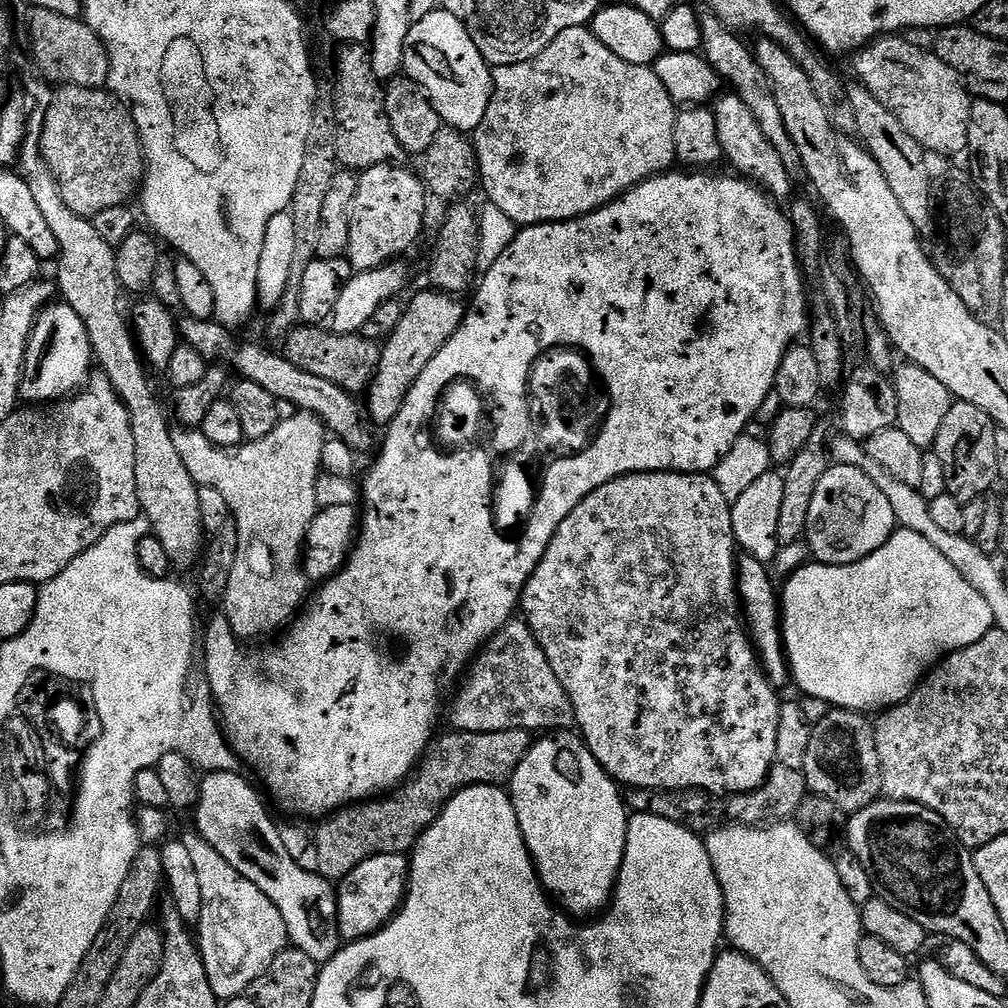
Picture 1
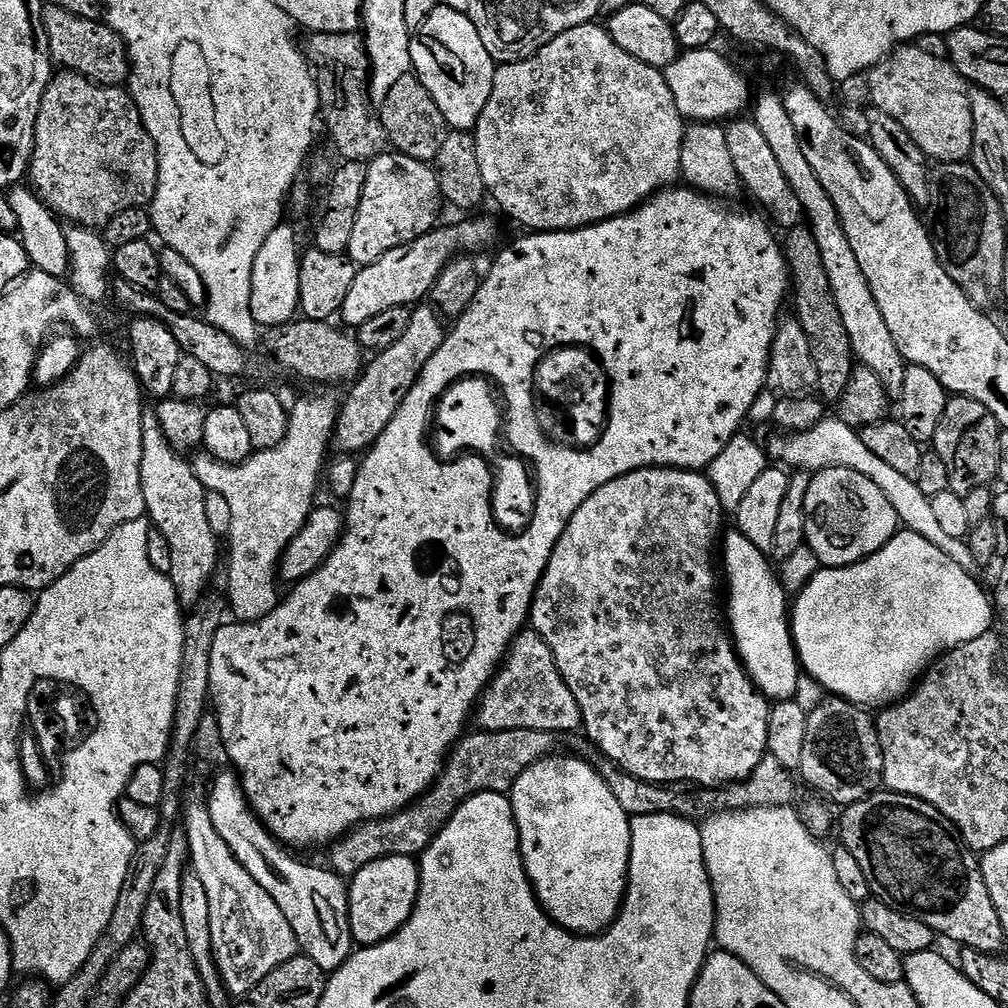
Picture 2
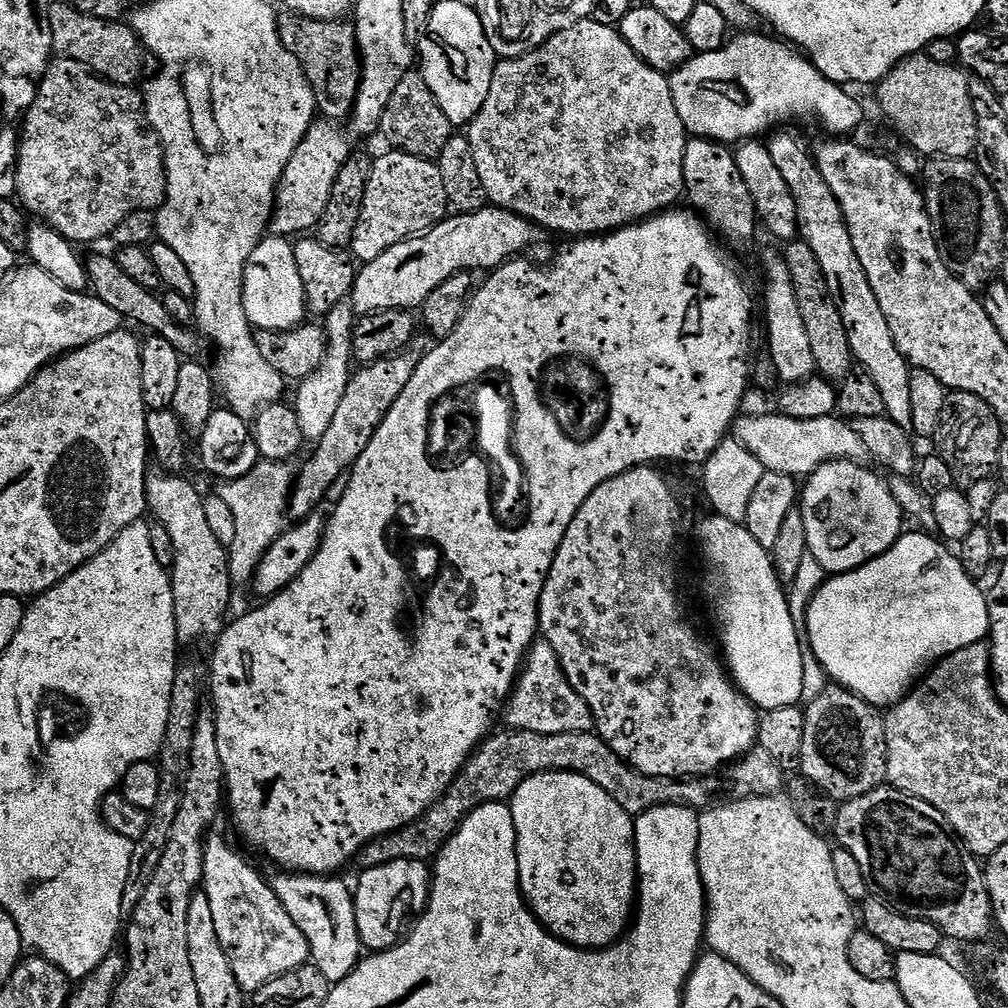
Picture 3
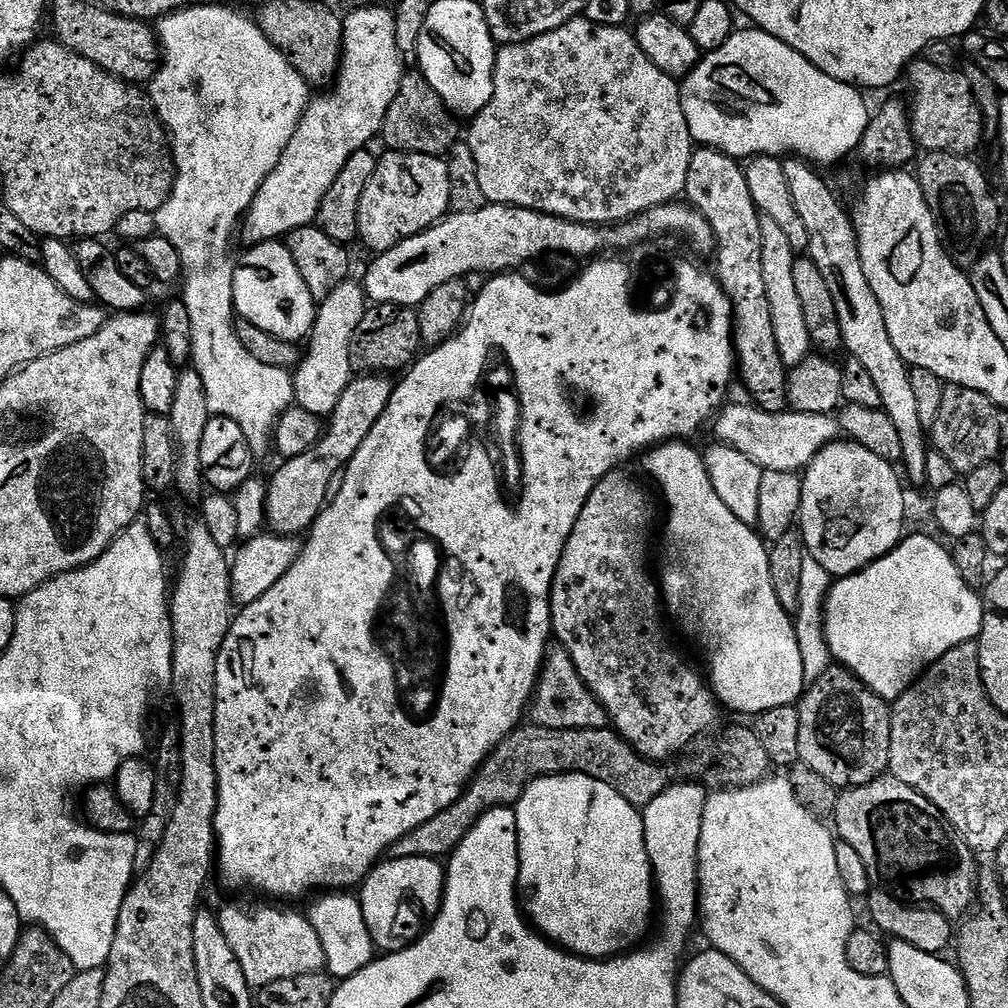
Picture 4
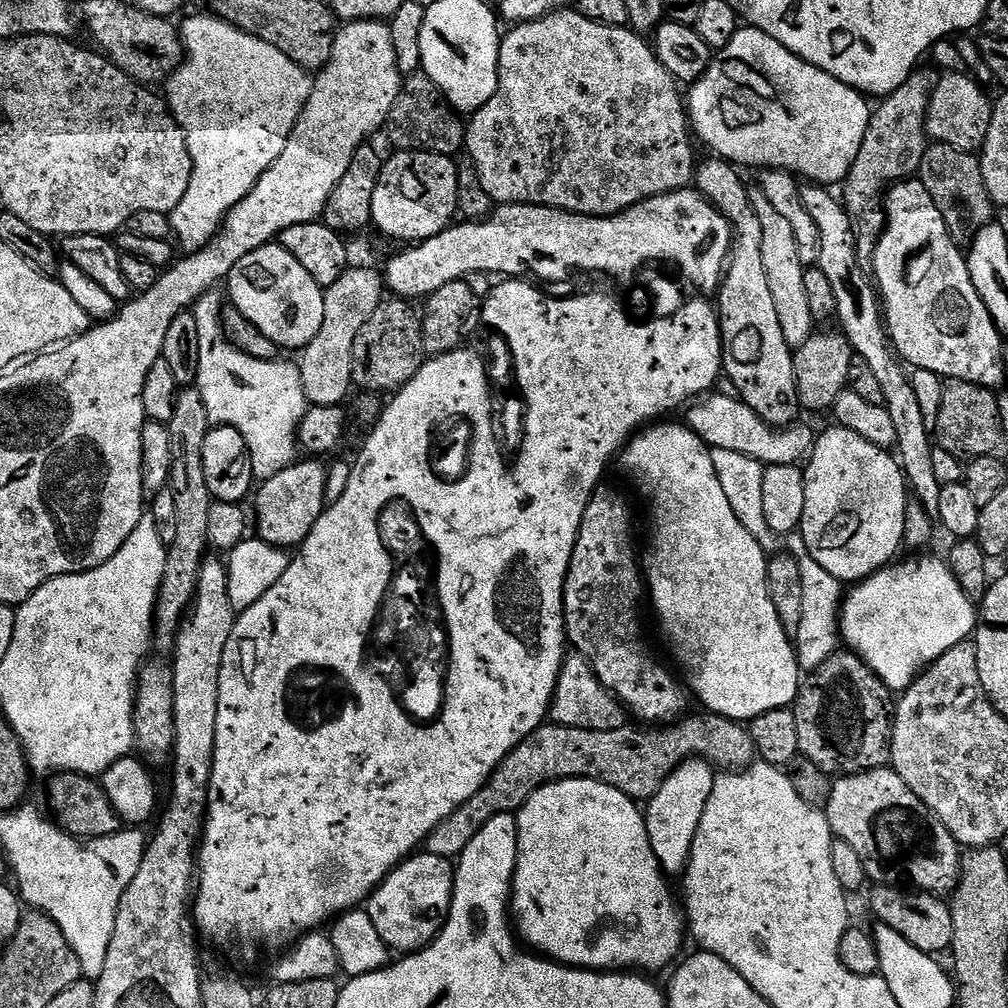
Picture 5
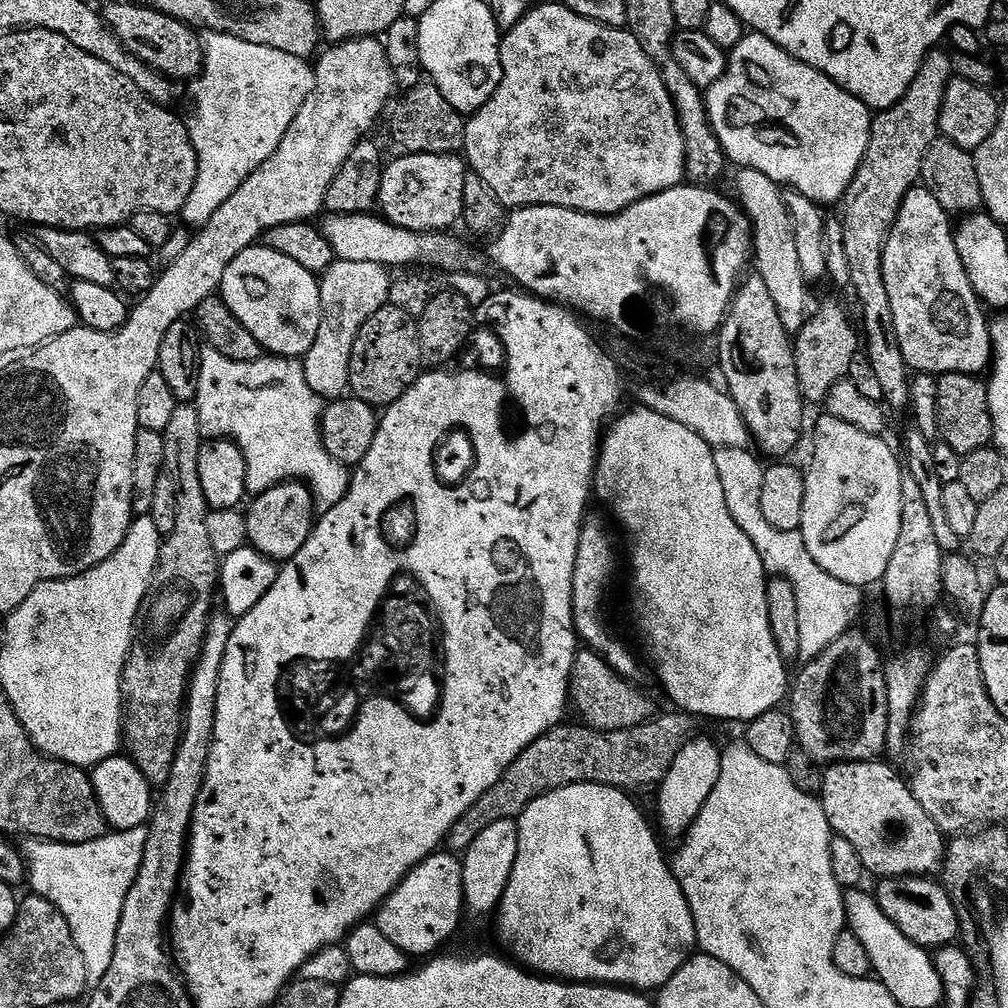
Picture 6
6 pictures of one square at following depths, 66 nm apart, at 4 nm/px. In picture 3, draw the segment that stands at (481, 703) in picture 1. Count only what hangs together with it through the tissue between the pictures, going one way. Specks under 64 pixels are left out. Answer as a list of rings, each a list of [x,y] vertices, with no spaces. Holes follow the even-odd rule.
[[[543,638],[528,649],[520,675],[502,708],[502,720],[509,729],[530,730],[534,734],[574,734],[587,732],[593,727],[592,712],[586,702],[570,686],[564,668],[560,665],[554,646]]]

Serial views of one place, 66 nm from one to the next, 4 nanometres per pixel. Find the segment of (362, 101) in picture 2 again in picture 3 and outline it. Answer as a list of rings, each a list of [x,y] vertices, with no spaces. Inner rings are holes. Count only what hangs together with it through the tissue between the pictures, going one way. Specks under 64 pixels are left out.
[[[291,14],[281,15],[278,23],[282,46],[286,46],[302,66],[304,76],[316,95],[319,115],[333,122],[347,121],[356,106],[361,76],[360,50],[353,25],[344,20],[311,20]]]

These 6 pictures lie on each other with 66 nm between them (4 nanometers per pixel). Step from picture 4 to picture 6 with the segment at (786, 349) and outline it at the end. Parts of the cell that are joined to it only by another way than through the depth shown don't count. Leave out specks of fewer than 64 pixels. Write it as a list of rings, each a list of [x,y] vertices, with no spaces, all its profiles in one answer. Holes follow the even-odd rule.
[[[740,168],[736,173],[738,174],[734,196],[752,225],[755,271],[762,278],[762,282],[766,282],[766,290],[770,290],[770,298],[774,298],[774,306],[778,306],[782,326],[788,333],[795,334],[802,330],[806,313],[809,311],[810,284],[802,274],[802,266],[798,259],[794,222],[788,203],[784,201],[785,189],[759,170]]]

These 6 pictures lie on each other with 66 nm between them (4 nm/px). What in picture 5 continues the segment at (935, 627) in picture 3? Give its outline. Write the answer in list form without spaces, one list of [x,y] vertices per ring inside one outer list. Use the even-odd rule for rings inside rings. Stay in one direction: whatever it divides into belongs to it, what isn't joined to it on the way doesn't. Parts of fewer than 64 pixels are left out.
[[[924,556],[921,560],[908,560],[905,564],[893,563],[880,569],[873,576],[867,576],[855,585],[852,593],[845,595],[838,617],[838,632],[849,649],[861,656],[864,663],[874,673],[889,693],[903,693],[912,681],[946,650],[958,646],[963,640],[975,633],[978,623],[978,608],[958,586],[954,574],[948,569],[943,559],[935,560],[932,556]]]

